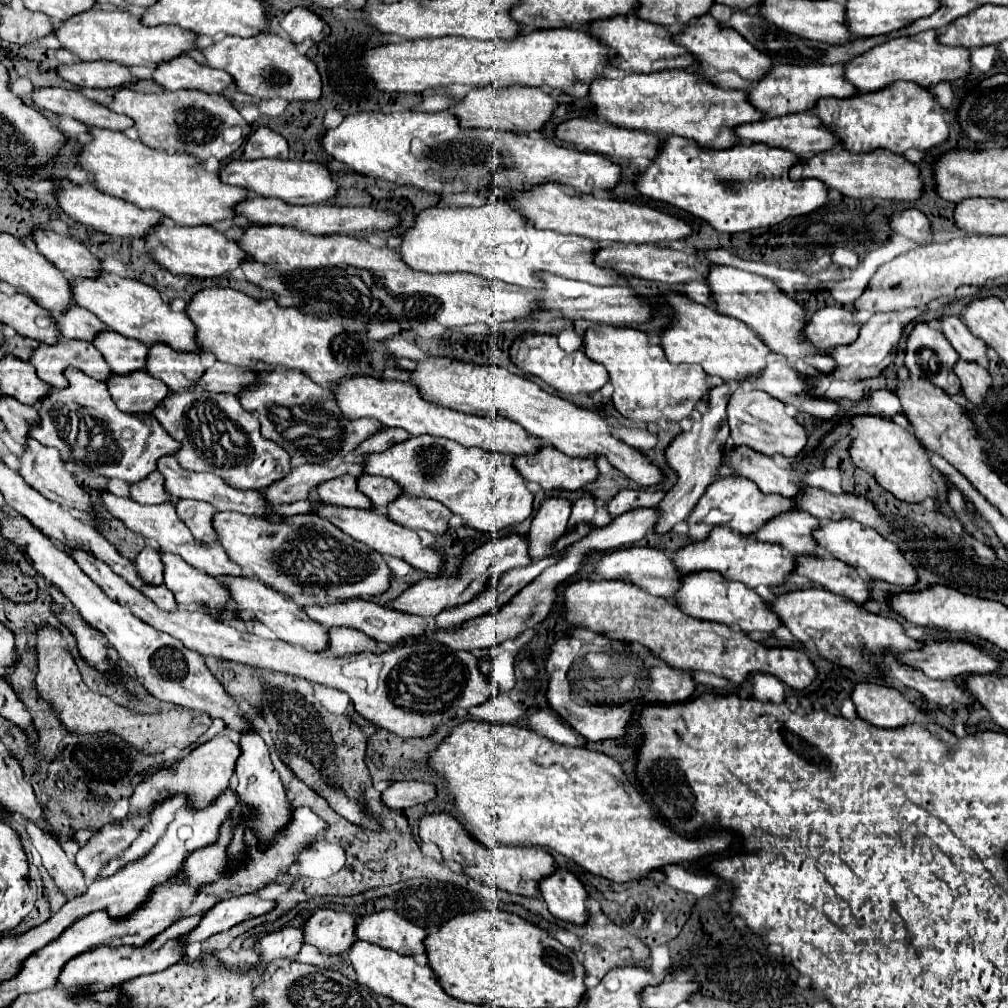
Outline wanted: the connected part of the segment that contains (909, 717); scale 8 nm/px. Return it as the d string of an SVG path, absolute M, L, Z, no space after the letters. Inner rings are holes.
M859 682L851 692L857 716L879 728L899 728L911 724L919 712L917 706L895 690L873 682Z

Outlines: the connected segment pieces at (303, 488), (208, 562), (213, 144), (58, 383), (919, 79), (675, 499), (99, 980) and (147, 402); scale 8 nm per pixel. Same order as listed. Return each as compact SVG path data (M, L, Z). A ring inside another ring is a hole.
M301 464L299 468L291 468L291 472L279 482L273 482L271 486L267 486L261 494L265 502L291 504L291 502L309 498L309 492L315 486L319 486L319 482L331 480L341 474L353 474L359 478L363 470L359 464L341 464L337 470L329 470L319 464Z
M107 490L99 492L99 500L101 504L107 508L109 514L113 514L115 518L119 518L129 530L133 532L139 532L141 536L145 536L149 542L155 542L159 544L159 548L163 552L171 552L171 554L179 554L187 564L199 568L199 570L205 570L207 574L211 576L221 576L221 574L231 574L231 576L245 576L247 572L237 566L235 562L231 562L225 554L225 550L217 544L217 542L199 542L197 538L193 538L193 534L187 530L187 526L177 518L175 514L175 506L167 500L163 504L157 504L157 506L143 506L143 504L137 504L129 498L123 498L123 496L115 496Z
M117 88L113 102L107 108L129 116L135 124L139 140L145 146L167 152L187 152L199 160L229 158L247 138L251 126L241 118L241 114L231 106L231 102L221 94L207 94L201 90L179 90L179 92L159 92L143 94L131 88Z
M59 338L55 344L39 344L27 362L33 364L39 378L53 388L67 386L67 380L63 376L63 370L67 366L73 366L95 380L103 380L107 374L111 374L111 368L107 362L103 362L103 356L95 350L95 346L79 338Z
M925 30L915 36L901 36L901 38L891 38L885 44L879 44L865 54L853 58L851 62L843 64L845 68L845 80L857 86L859 92L871 92L879 90L881 86L889 86L891 82L897 80L909 80L919 86L929 88L931 84L937 82L953 82L969 74L969 50L967 48L951 48L943 46L935 40L937 32L935 30Z
M723 383L715 386L707 396L707 410L701 414L699 420L691 420L693 426L687 432L677 434L665 448L665 460L667 466L675 472L677 482L669 490L669 494L659 502L659 510L663 518L657 522L657 532L665 534L669 532L677 522L685 520L687 514L695 508L695 502L705 492L705 488L715 480L715 474L721 466L721 444L729 438L729 424L727 424L727 403L729 384Z
M201 914L183 918L175 924L171 924L167 930L159 932L157 936L149 938L143 946L119 946L119 948L95 948L89 952L83 952L75 958L71 958L71 962L67 962L67 966L63 966L59 980L57 980L57 988L79 988L79 990L89 990L89 992L101 992L101 990L109 990L115 986L121 986L127 980L133 980L141 974L151 974L151 972L161 972L165 968L169 968L171 964L179 962L185 954L183 948L179 948L177 938L187 934L189 930L193 930L201 920Z
M143 370L129 374L111 374L105 380L115 404L123 412L151 412L155 402L169 394L169 388Z

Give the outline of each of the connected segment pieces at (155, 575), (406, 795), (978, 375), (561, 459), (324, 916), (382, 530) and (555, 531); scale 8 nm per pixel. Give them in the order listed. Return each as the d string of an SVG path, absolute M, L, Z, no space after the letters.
M145 546L135 560L137 574L147 584L161 584L163 582L163 564L159 562L159 550L153 546Z
M393 782L385 792L381 792L381 800L391 810L405 810L417 804L425 804L435 796L435 788L425 782Z
M957 360L953 366L953 372L961 380L961 388L963 388L965 398L971 400L973 404L983 404L985 394L991 388L989 372L973 360Z
M541 446L535 454L515 456L513 466L517 472L541 484L545 490L579 490L597 478L593 458L571 458L551 446Z
M331 908L315 910L303 924L303 940L327 954L343 954L353 944L355 916Z
M319 502L315 506L315 512L321 518L327 518L337 528L341 528L343 532L347 532L351 538L355 538L359 542L365 542L375 552L403 558L411 566L415 566L419 570L425 570L429 574L437 574L441 570L441 564L443 564L441 556L435 550L431 550L427 546L421 546L421 540L419 540L419 536L417 536L415 530L407 530L407 528L391 522L385 514L379 514L377 510L371 510L371 508L369 510L363 510L363 508L345 508L345 506L335 506L335 504Z
M549 496L539 506L531 522L531 558L543 558L553 554L551 544L561 536L561 530L567 528L571 516L571 500L563 496Z

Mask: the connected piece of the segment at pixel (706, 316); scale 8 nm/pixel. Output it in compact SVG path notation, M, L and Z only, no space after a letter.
M669 292L663 296L663 300L667 308L673 312L671 324L659 332L661 348L665 350L669 362L699 364L707 374L719 376L725 382L733 382L733 380L741 382L743 378L755 376L757 372L763 370L769 348L743 322L719 314L707 308L705 304L699 304L683 294Z

